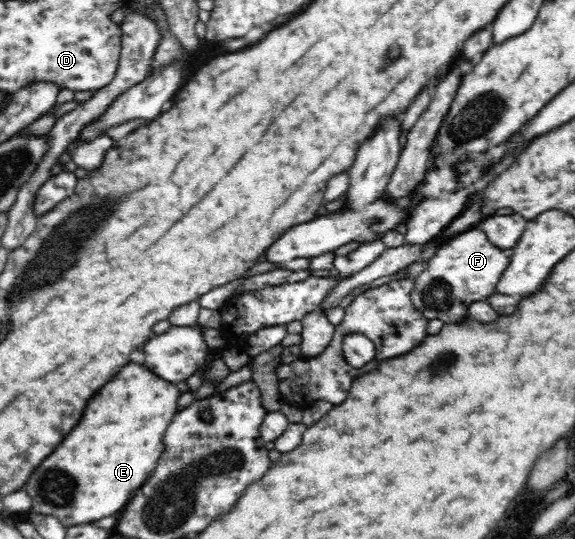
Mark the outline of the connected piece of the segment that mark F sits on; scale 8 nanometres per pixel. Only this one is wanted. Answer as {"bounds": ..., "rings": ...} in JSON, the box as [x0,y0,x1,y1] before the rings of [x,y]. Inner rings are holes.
{"bounds":[411,227,509,324],"rings":[[[471,227],[440,244],[435,255],[427,261],[427,269],[413,278],[416,285],[411,291],[411,300],[413,300],[415,308],[423,312],[427,321],[441,319],[445,324],[457,323],[468,315],[471,303],[485,300],[496,292],[507,265],[509,265],[509,252],[493,245],[480,227]]]}

